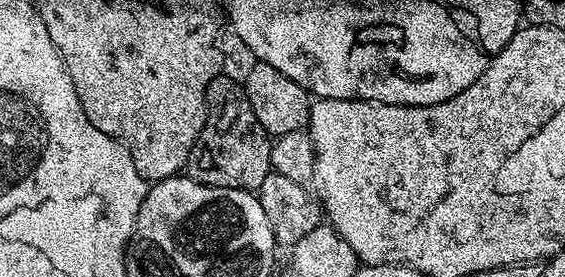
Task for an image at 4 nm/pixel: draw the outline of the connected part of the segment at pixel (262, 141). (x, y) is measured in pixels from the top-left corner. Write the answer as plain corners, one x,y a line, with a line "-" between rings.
219,74
207,85
205,94
205,124
189,154
187,164
188,178
227,189
256,192
263,185
263,177
271,173
271,136
259,125
259,117
255,117
255,109
251,109
251,101
247,101
247,93
242,84

